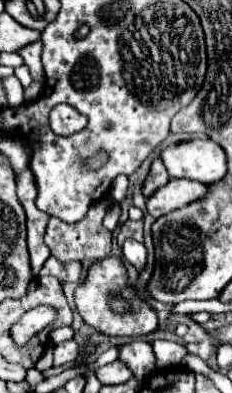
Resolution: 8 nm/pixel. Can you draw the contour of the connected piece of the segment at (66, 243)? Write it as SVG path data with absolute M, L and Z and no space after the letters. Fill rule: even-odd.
M100 199L96 201L96 205L90 207L88 215L84 217L84 221L78 221L76 225L68 225L66 221L60 221L56 217L51 216L48 221L48 227L46 227L46 245L50 247L52 251L52 257L56 257L60 263L70 263L70 261L86 261L86 259L92 259L92 261L102 261L104 257L108 257L110 253L110 245L112 245L112 233L106 229L103 225L103 219L105 214L108 213L102 210L100 207L106 205L108 207L108 201Z

